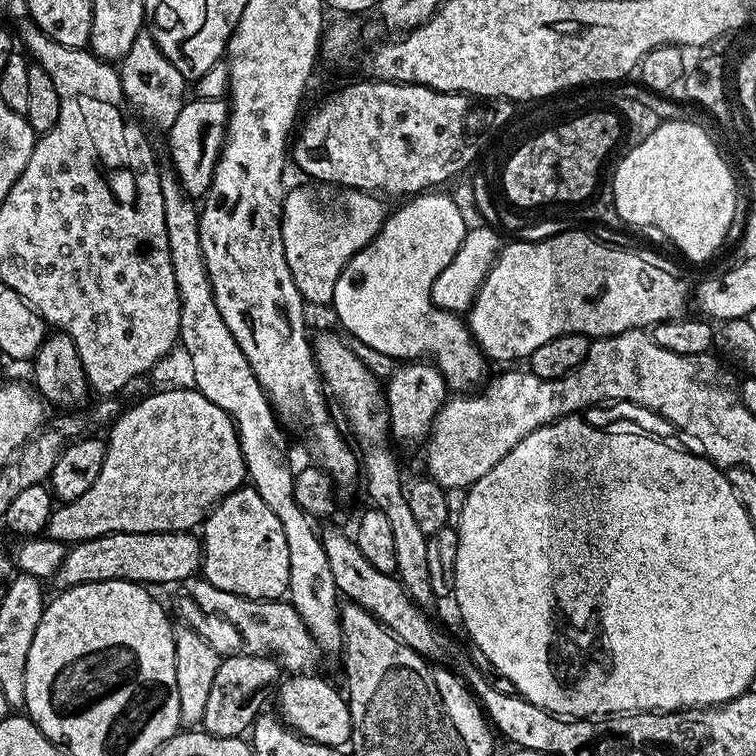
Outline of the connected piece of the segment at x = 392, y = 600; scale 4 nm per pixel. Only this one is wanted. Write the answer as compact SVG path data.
M340 528L321 531L319 538L326 550L330 570L334 573L336 591L345 601L364 608L383 628L389 628L403 644L410 646L410 650L414 650L419 656L432 662L444 662L448 656L447 638L436 629L435 622L428 617L429 613L408 597L393 573L374 570L374 566L370 566L369 560L363 556L362 550L358 550L355 539L349 533L347 536Z

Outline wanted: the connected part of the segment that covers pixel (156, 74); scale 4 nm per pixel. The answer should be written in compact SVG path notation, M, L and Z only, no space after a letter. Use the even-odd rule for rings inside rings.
M140 31L138 38L134 38L134 46L130 46L124 59L119 61L118 71L127 107L131 111L133 108L141 116L141 121L149 120L150 123L157 124L160 130L167 130L174 118L178 118L186 102L186 81L182 74L178 74L178 70L174 70L174 62L170 62L170 58L162 54L151 34Z

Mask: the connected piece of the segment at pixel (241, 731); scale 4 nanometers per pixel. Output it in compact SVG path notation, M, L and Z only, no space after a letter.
M267 655L226 656L218 666L218 674L214 674L214 682L210 685L210 695L206 701L206 714L202 714L200 724L203 731L218 738L243 737L251 729L261 711L256 699L281 679L282 668L275 659Z

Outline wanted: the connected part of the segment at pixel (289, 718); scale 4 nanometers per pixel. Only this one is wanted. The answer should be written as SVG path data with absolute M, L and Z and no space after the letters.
M292 674L281 679L280 709L278 715L291 731L305 740L313 740L331 748L347 745L352 739L352 719L348 709L345 693L340 692L328 680L323 680L317 674Z

